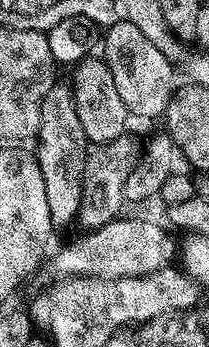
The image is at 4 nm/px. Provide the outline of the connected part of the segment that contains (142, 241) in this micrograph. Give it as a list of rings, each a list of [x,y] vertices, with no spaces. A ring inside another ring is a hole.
[[[125,216],[85,234],[73,248],[63,249],[57,256],[57,268],[65,278],[144,276],[168,265],[168,248],[169,240],[161,227]]]

